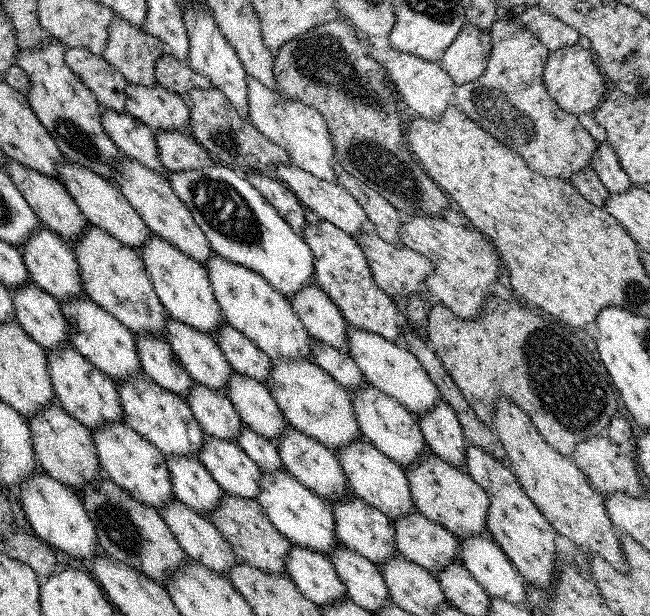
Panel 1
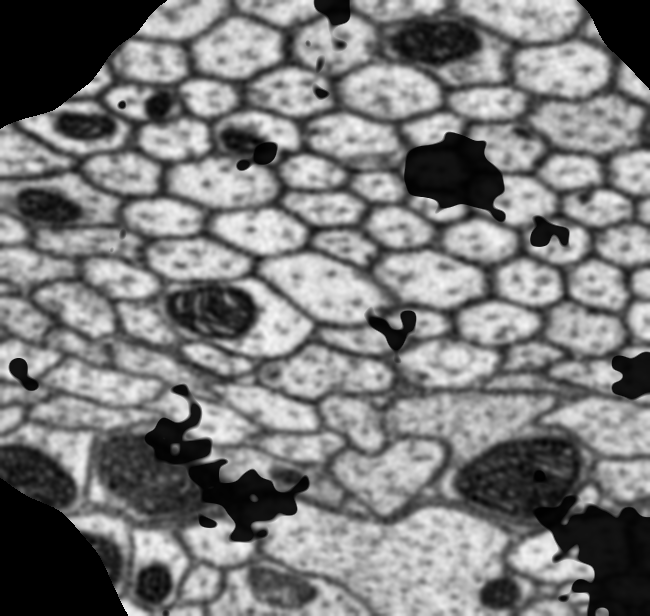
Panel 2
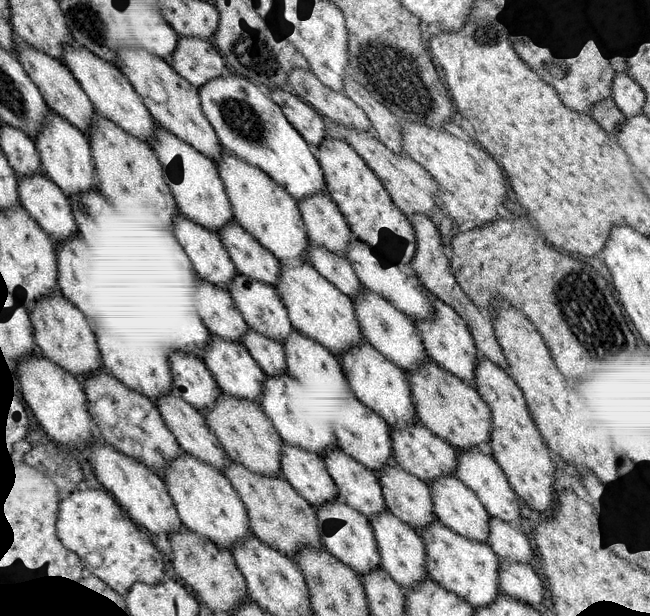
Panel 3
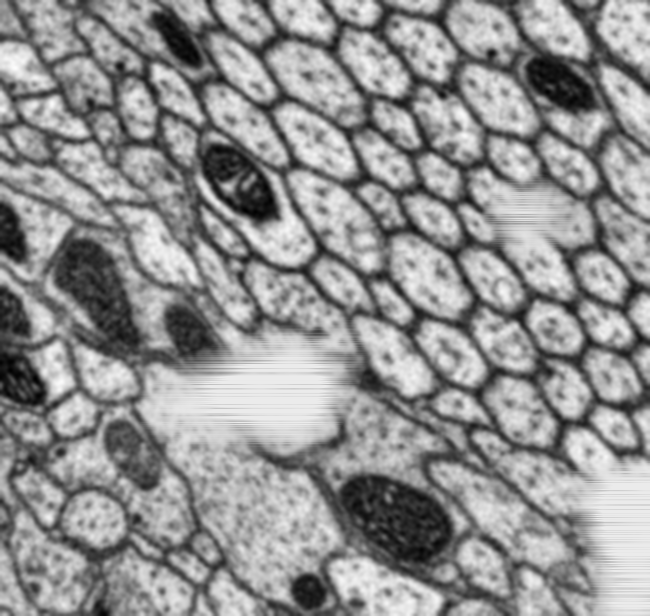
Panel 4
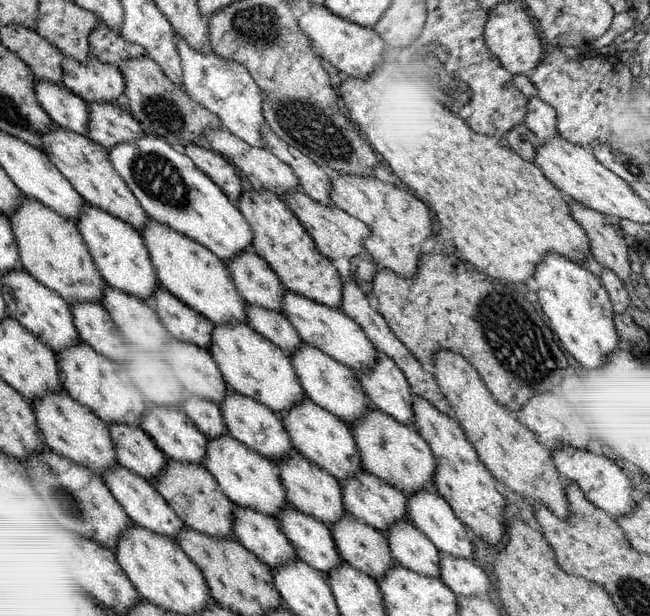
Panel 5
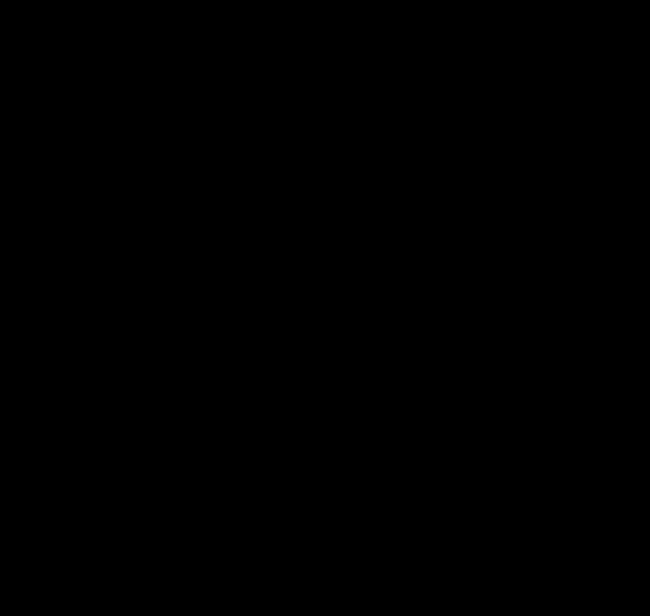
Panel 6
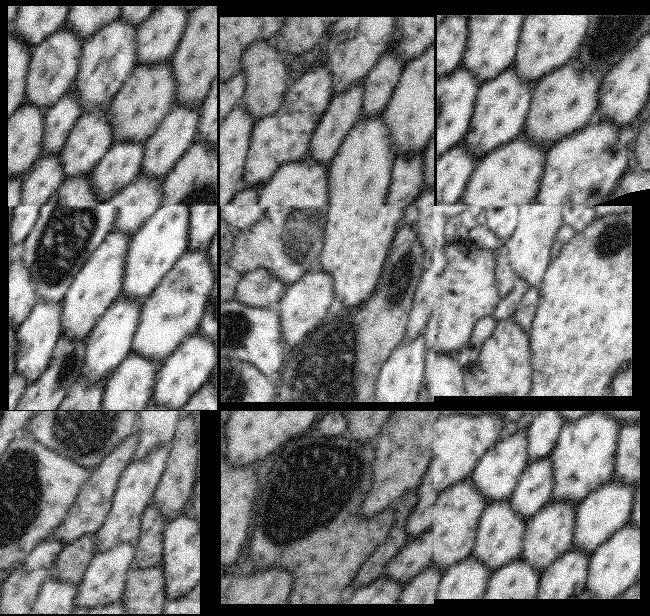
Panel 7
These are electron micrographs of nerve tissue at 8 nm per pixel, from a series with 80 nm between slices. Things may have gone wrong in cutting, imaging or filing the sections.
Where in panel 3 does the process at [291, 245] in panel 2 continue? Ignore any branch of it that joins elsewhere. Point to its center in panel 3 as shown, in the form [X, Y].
[191, 176]

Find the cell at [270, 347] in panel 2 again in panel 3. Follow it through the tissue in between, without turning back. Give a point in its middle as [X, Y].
[248, 124]

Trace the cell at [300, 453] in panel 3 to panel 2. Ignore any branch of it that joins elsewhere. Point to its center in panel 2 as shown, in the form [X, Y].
[565, 170]

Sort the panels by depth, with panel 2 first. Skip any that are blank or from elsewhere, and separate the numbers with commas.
2, 7, 4, 1, 5, 3

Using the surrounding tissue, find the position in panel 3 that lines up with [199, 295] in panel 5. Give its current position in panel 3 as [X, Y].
[276, 245]

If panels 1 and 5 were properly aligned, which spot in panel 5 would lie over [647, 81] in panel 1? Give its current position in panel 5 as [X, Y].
[584, 43]

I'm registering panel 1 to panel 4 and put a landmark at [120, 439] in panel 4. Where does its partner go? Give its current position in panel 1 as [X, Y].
[491, 107]

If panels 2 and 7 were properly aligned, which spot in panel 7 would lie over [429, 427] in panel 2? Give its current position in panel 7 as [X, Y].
[306, 590]

